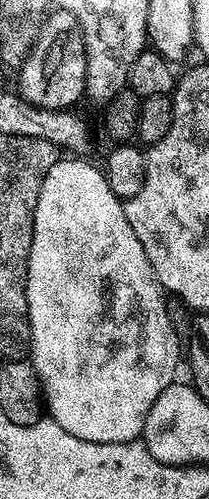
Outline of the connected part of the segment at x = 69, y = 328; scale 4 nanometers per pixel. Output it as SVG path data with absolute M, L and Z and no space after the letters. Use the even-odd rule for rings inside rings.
M61 159L53 167L49 167L49 175L41 183L41 195L35 208L33 223L33 243L27 260L27 306L31 320L31 351L29 360L35 366L39 382L43 384L45 409L50 420L56 421L61 428L69 431L69 435L77 435L77 439L85 439L89 443L125 443L138 441L143 436L145 419L149 415L149 407L176 380L175 372L179 369L179 344L181 338L170 322L166 310L165 290L160 283L151 281L150 263L145 263L146 253L140 239L134 234L124 211L124 202L109 187L104 170L87 161L67 161Z

